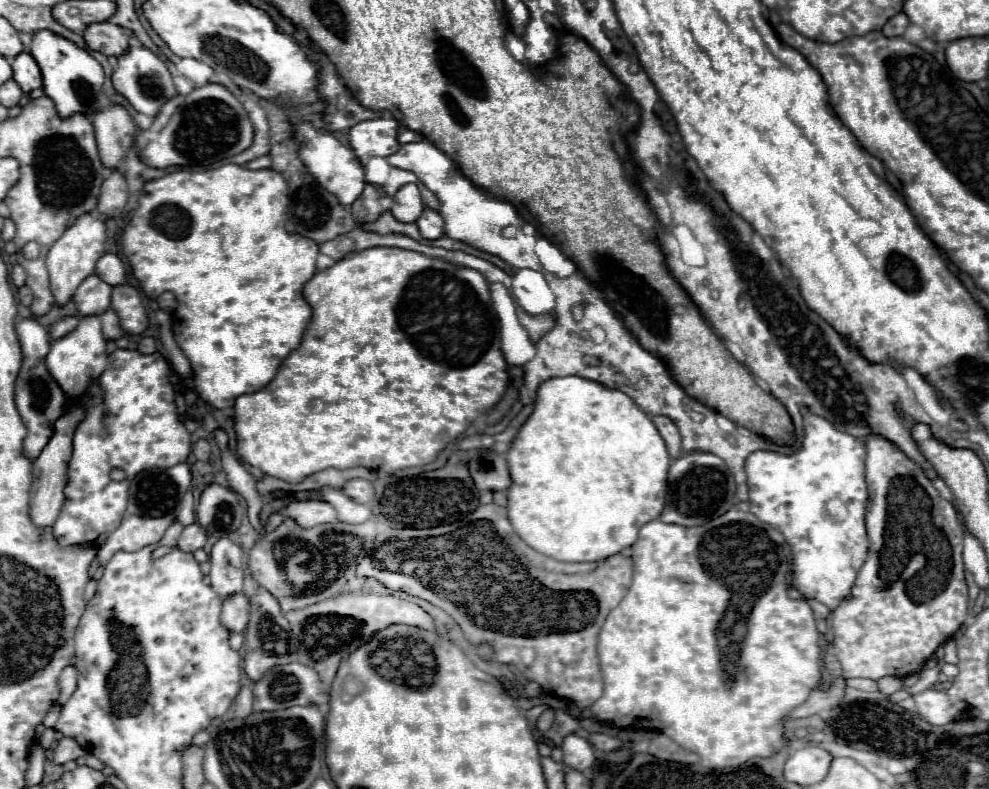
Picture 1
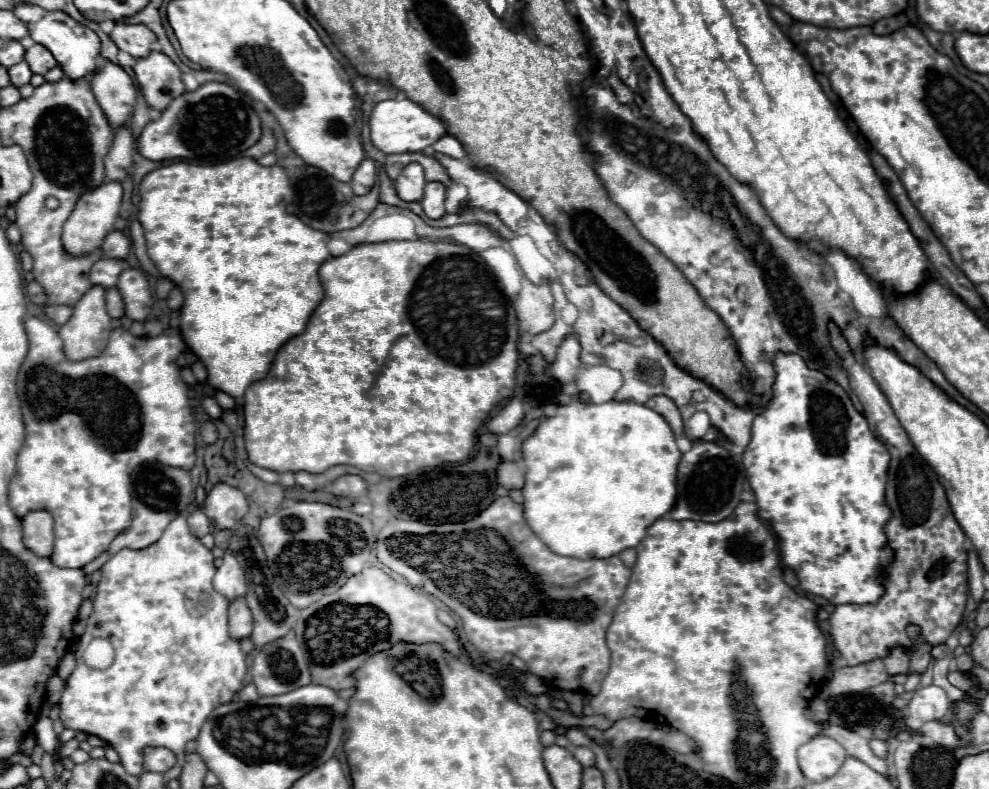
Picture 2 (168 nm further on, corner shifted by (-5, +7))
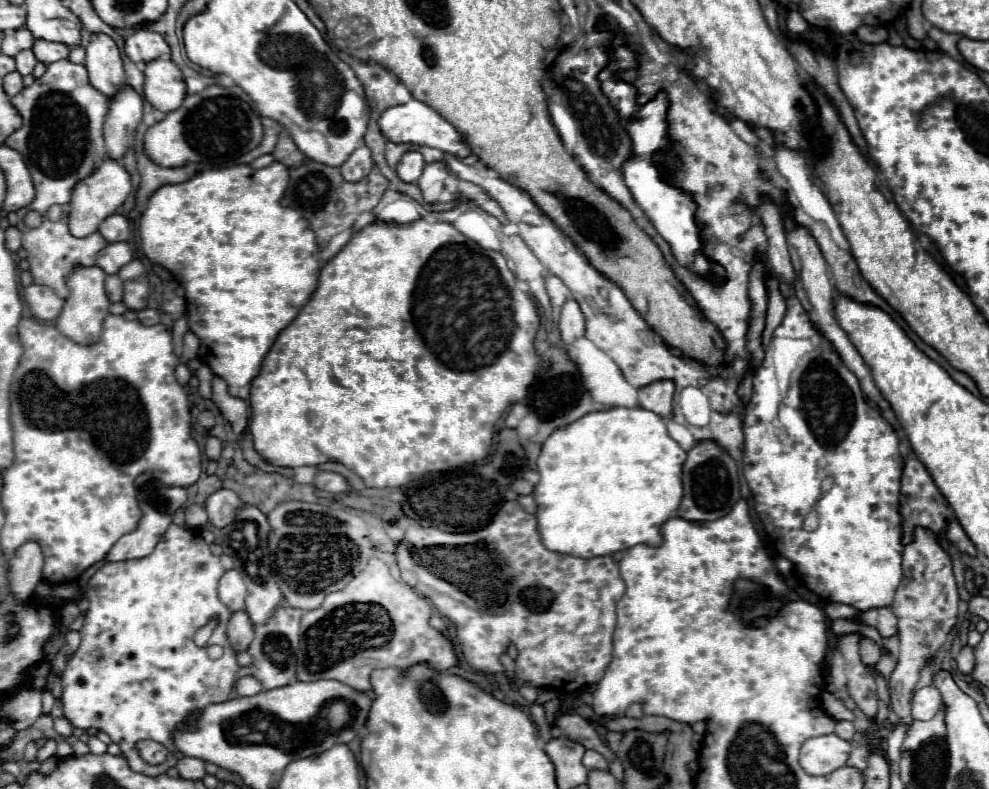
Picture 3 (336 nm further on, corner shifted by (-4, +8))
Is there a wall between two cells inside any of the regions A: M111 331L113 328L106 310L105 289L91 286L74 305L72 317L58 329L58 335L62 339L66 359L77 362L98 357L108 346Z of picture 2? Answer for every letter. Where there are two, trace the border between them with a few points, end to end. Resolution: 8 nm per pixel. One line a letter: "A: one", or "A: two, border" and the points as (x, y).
A: one

